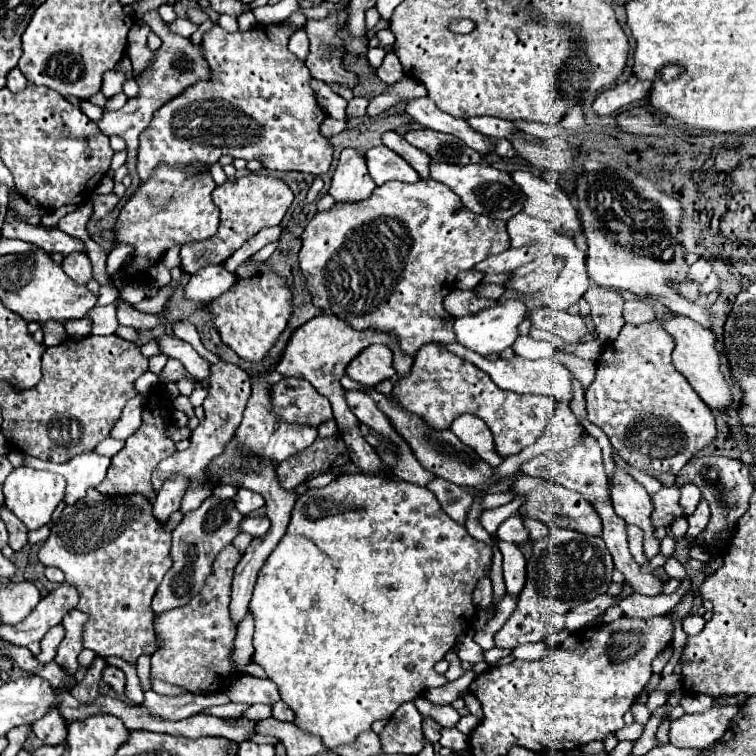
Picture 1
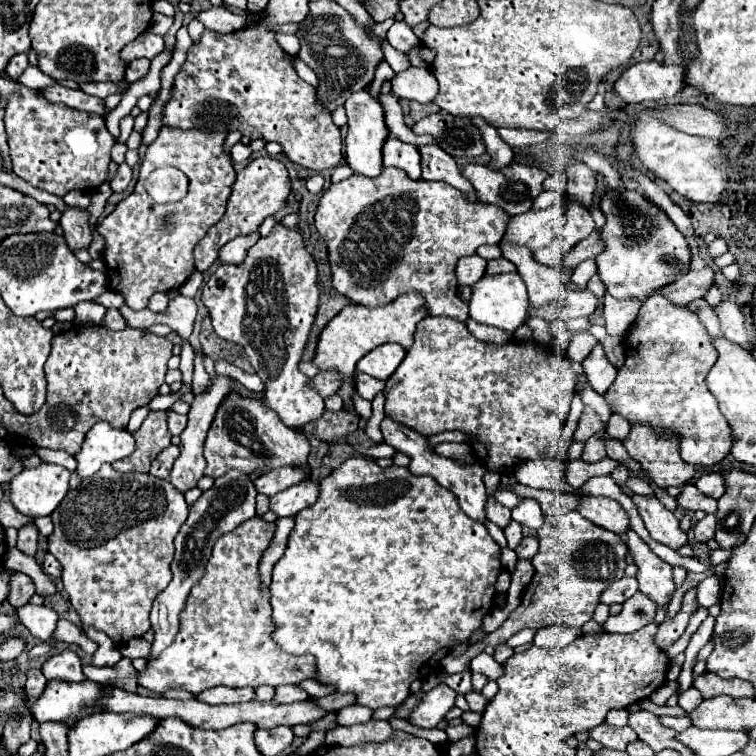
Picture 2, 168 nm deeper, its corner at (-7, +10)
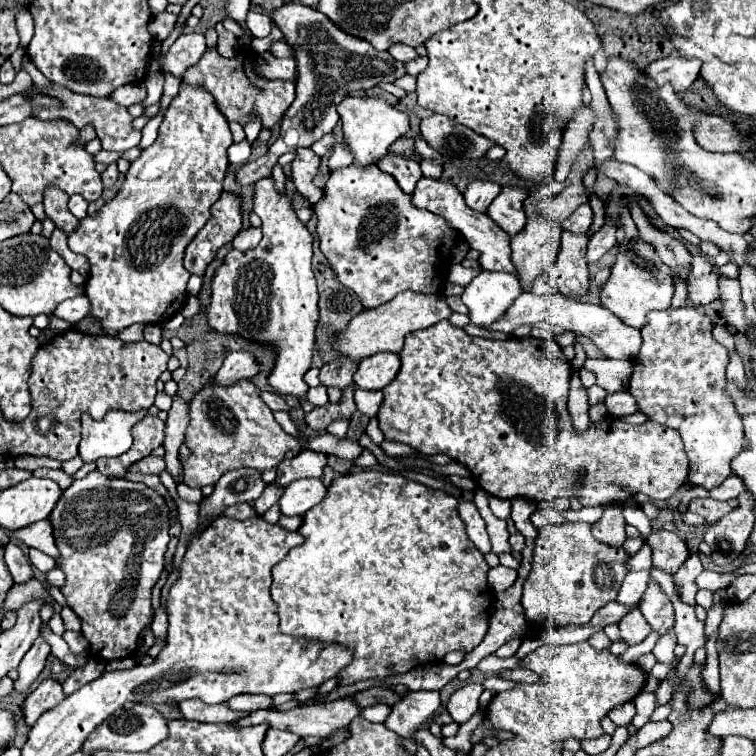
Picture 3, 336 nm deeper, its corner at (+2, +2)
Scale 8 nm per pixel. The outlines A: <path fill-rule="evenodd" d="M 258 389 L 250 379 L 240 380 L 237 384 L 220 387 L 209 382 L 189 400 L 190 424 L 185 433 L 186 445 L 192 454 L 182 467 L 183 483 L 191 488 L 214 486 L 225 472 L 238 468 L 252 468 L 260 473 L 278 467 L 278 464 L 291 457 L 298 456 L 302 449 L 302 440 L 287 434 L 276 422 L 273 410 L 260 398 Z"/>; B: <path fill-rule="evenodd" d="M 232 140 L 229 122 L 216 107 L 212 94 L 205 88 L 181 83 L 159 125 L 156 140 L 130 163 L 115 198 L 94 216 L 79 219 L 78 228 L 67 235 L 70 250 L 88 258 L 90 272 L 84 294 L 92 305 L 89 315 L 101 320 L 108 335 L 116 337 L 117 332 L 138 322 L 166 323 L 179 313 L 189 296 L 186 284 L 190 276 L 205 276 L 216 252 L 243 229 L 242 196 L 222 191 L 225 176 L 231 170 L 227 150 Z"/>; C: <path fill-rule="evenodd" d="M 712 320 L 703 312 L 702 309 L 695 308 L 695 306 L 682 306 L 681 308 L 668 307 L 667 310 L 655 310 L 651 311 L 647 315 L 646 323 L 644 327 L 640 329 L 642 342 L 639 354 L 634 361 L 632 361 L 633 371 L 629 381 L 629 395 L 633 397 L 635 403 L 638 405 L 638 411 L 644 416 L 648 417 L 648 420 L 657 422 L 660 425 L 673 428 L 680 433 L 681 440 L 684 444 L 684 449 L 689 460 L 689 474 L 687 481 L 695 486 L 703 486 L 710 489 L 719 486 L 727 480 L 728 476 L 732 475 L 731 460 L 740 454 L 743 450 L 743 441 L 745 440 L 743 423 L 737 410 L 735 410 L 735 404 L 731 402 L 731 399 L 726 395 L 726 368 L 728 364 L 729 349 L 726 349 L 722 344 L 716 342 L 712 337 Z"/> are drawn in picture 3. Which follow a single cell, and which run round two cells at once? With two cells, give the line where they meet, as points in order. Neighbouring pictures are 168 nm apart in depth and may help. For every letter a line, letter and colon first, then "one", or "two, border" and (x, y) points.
A: one
B: two, border (222, 191), (210, 208), (211, 215), (185, 247), (182, 265), (190, 275)
C: one

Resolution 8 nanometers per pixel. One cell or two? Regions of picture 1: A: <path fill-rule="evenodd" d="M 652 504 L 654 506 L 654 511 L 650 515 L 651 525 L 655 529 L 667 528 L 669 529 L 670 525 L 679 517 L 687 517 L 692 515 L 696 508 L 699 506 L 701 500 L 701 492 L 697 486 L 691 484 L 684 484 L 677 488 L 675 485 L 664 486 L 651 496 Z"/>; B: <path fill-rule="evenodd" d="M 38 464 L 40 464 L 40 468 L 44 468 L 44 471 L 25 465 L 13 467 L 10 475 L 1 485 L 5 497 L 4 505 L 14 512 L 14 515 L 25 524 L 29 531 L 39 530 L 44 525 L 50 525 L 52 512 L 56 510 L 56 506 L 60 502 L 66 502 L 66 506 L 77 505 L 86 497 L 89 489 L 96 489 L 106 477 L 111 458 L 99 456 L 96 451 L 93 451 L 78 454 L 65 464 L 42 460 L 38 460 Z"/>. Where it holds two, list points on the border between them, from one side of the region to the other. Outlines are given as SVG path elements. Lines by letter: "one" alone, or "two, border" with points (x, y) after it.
A: two, border (679, 488), (678, 505), (685, 516)
B: two, border (44, 471), (52, 471), (63, 478), (66, 485), (63, 500)

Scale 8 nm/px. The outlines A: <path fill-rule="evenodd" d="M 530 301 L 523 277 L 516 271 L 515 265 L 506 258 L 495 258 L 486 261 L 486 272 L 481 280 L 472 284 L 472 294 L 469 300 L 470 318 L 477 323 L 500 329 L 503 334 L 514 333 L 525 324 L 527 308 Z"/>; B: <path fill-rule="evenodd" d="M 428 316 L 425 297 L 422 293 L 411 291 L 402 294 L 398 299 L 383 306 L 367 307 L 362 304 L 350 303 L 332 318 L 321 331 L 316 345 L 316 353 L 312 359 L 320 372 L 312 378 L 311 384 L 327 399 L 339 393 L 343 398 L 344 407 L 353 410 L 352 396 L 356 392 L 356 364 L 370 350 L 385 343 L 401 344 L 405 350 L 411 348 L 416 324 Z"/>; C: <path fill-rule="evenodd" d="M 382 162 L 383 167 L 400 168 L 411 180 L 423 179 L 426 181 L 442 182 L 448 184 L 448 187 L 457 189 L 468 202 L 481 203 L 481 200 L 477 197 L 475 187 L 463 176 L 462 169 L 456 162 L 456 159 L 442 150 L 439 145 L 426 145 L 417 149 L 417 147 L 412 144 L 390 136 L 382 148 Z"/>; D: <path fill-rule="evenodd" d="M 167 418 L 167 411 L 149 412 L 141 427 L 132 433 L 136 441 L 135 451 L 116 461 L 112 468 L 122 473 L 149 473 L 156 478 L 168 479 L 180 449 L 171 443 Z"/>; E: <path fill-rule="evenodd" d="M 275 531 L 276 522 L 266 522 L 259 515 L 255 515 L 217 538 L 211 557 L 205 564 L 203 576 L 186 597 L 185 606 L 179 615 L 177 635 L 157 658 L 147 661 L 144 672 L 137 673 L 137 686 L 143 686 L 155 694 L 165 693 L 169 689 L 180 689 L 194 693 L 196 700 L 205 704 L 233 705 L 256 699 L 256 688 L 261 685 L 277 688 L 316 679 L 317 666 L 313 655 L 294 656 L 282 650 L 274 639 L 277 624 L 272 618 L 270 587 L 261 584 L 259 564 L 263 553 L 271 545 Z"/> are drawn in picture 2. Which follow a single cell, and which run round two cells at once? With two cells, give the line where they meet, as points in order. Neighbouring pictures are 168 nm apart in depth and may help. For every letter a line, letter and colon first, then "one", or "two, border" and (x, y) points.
A: two, border (516, 271), (504, 271), (485, 275)
B: two, border (320, 371), (332, 369), (340, 373), (343, 383), (338, 392)
C: two, border (419, 149), (421, 164), (421, 178)
D: two, border (171, 444), (167, 445), (152, 460), (148, 469), (149, 472)
E: two, border (255, 688), (251, 686), (229, 687), (219, 685), (200, 691), (196, 695)

